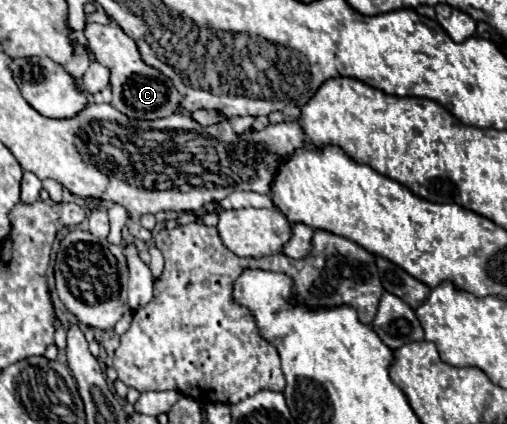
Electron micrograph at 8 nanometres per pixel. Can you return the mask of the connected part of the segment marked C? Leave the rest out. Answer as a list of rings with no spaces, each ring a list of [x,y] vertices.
[[[88,22],[84,28],[84,36],[90,44],[90,50],[96,54],[96,60],[106,68],[110,68],[112,72],[110,82],[112,82],[114,108],[118,108],[128,118],[136,118],[136,120],[156,120],[174,114],[174,108],[180,106],[182,96],[178,94],[178,90],[168,78],[164,78],[158,70],[142,62],[134,40],[128,38],[118,24],[102,26],[102,24]]]

